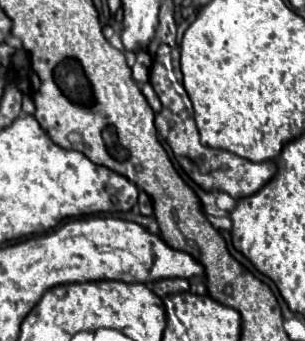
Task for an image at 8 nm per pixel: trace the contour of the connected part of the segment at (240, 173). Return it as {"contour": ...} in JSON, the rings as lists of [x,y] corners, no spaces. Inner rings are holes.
{"contour":[[[161,44],[155,52],[155,58],[151,64],[151,74],[149,74],[149,82],[163,104],[163,110],[155,116],[155,128],[161,134],[161,138],[171,146],[177,164],[199,188],[203,188],[207,192],[227,192],[229,196],[233,196],[237,200],[237,198],[245,198],[245,196],[251,196],[257,190],[261,190],[277,172],[275,162],[267,160],[267,162],[255,164],[255,162],[241,158],[237,154],[231,154],[227,150],[203,146],[199,142],[199,132],[197,132],[195,118],[193,118],[193,106],[191,106],[191,100],[189,100],[181,80],[183,80],[183,74],[179,70],[179,50],[171,48],[167,44]]]}

